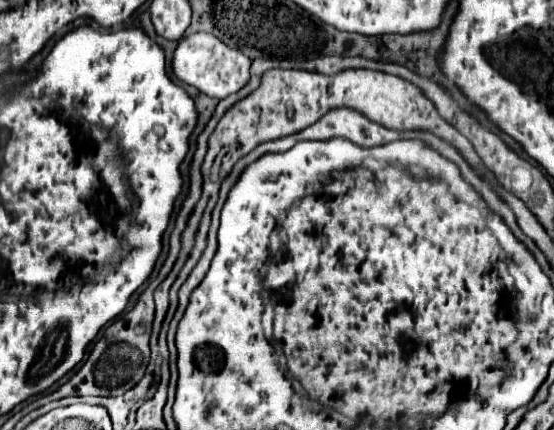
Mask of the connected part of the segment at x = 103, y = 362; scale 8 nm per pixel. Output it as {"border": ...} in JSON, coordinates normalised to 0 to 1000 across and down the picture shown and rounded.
{"border":[[[273,656],[251,684],[236,726],[218,730],[215,740],[208,740],[204,753],[197,753],[190,763],[182,791],[175,791],[168,800],[157,837],[125,879],[125,888],[106,898],[96,916],[60,930],[63,949],[78,944],[81,935],[106,930],[106,926],[117,926],[117,921],[218,921],[233,902],[240,902],[247,893],[247,884],[255,884],[255,874],[262,870],[262,856],[265,856],[265,842],[269,842],[269,777],[273,777],[273,749],[276,749],[276,730],[280,730],[276,674],[280,674],[280,660]]]}

